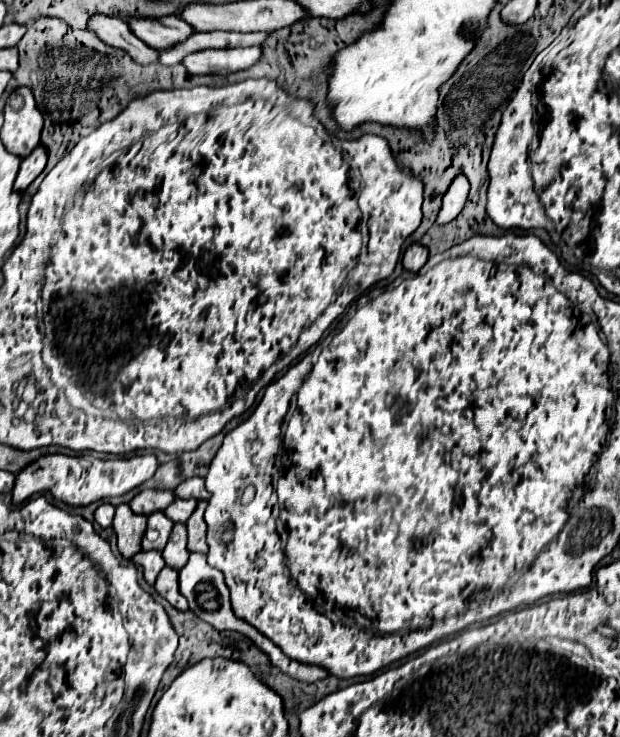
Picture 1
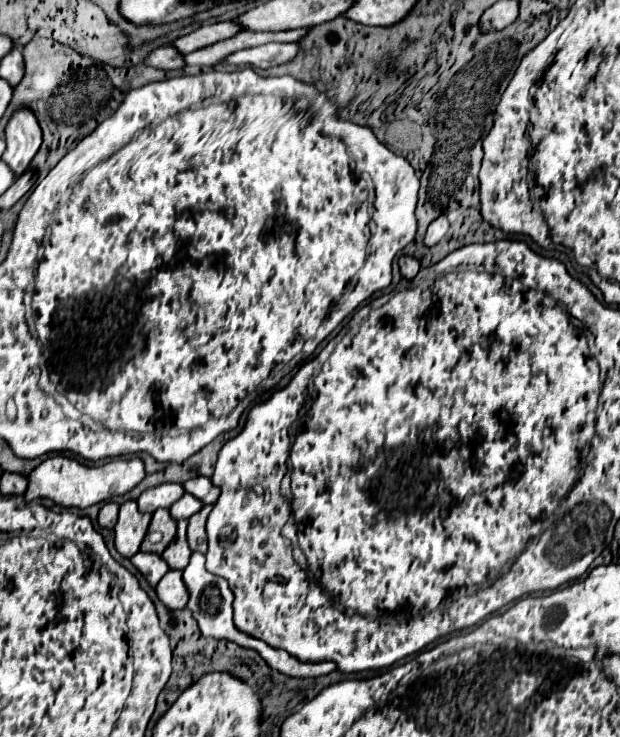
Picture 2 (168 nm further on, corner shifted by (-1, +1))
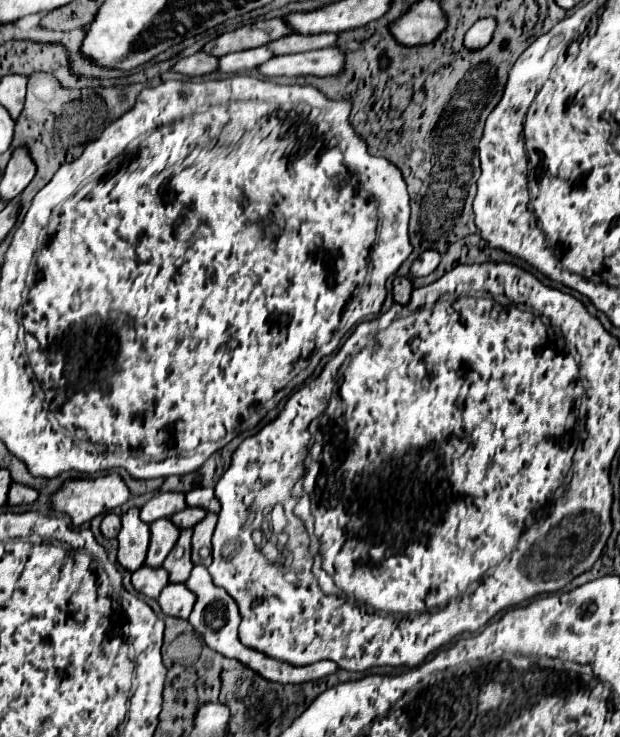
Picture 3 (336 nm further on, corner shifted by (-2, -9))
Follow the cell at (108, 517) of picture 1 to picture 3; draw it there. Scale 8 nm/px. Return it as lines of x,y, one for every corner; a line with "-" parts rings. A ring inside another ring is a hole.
115,512
105,514
105,518
103,518
103,522
101,522
101,532
103,532
103,536
105,536
105,538
117,538
119,530
121,530
121,518
119,518

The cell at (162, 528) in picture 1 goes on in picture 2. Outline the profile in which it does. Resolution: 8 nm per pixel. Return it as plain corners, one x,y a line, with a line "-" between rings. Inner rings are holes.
156,510
152,514
152,522
140,550
160,554
162,550
166,550
166,546
172,542
174,536
176,536
176,520
170,516
168,510

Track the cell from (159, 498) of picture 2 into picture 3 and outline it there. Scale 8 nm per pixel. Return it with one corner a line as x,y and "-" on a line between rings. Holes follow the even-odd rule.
159,492
141,508
141,520
151,524
159,518
171,518
175,512
183,510
185,506
187,504
183,492

